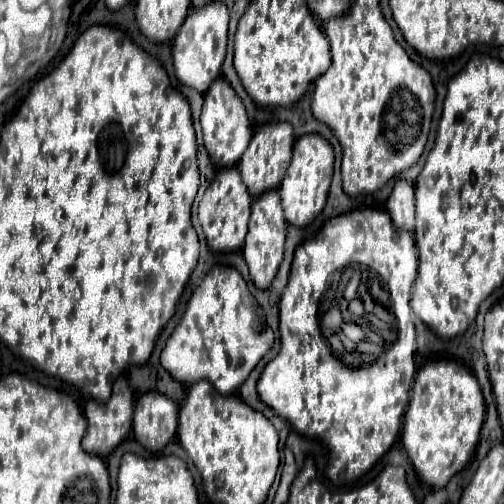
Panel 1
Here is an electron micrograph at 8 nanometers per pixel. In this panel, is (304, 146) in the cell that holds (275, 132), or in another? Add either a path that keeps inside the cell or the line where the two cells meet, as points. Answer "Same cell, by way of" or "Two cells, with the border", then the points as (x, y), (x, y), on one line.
Two cells, with the border (278, 189), (286, 175), (287, 169), (290, 167), (296, 138)

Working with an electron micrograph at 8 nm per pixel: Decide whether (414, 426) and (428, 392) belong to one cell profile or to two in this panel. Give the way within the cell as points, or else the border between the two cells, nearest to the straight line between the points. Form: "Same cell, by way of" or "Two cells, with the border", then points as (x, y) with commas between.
Same cell, by way of (414, 407)

